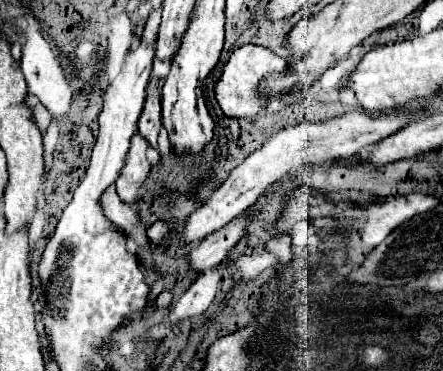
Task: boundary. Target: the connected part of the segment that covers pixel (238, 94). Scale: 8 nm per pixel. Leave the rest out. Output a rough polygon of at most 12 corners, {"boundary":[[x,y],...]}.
{"boundary":[[239,46],[215,82],[225,116],[255,116],[259,82],[287,68],[263,46]]}

